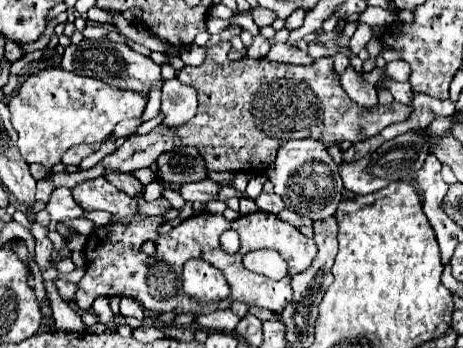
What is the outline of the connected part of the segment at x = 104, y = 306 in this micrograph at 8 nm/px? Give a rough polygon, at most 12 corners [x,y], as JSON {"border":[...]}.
{"border":[[99,297],[93,303],[93,313],[109,331],[117,331],[109,299]]}

